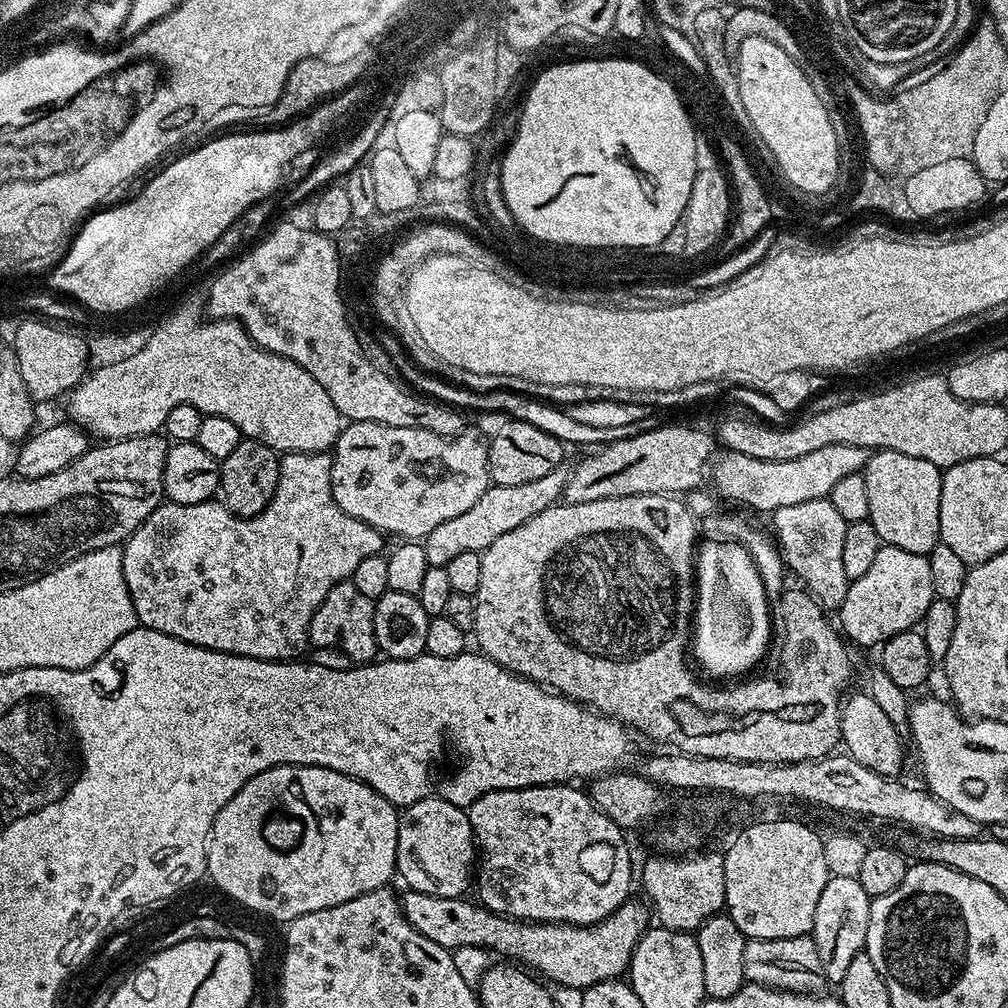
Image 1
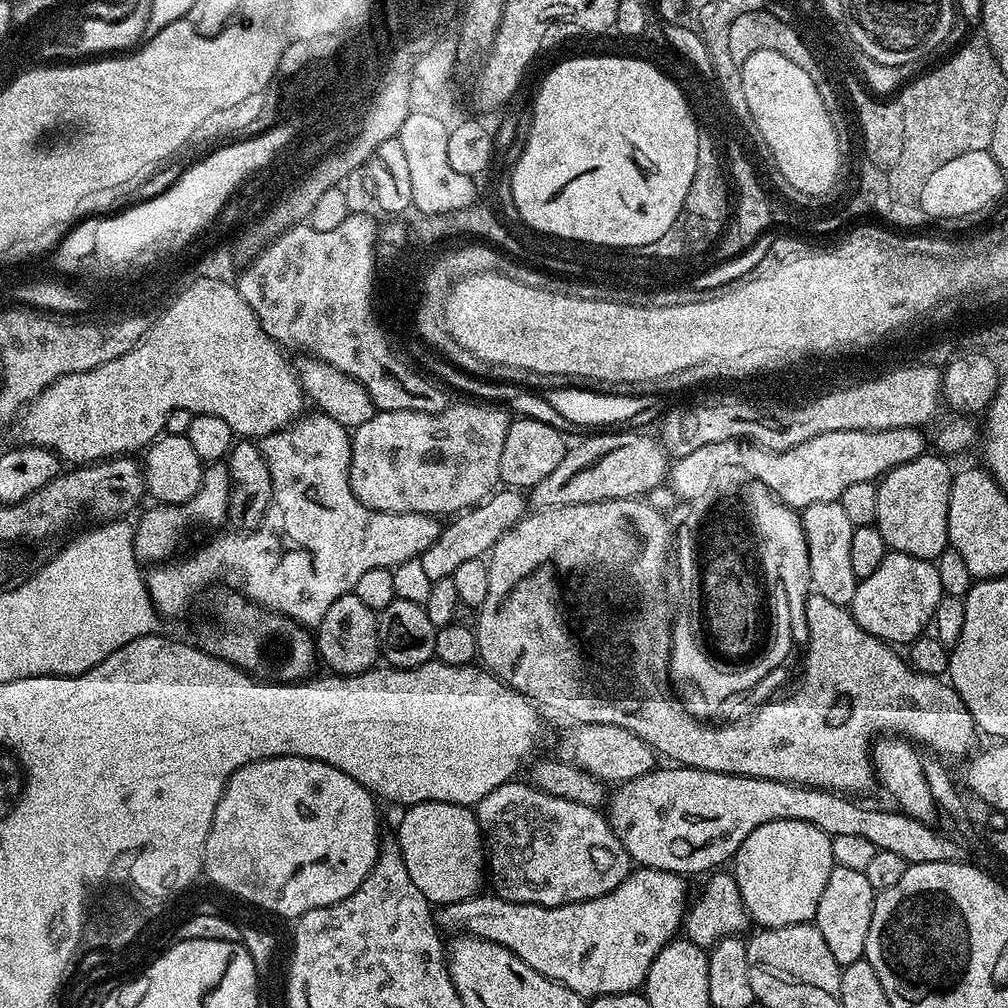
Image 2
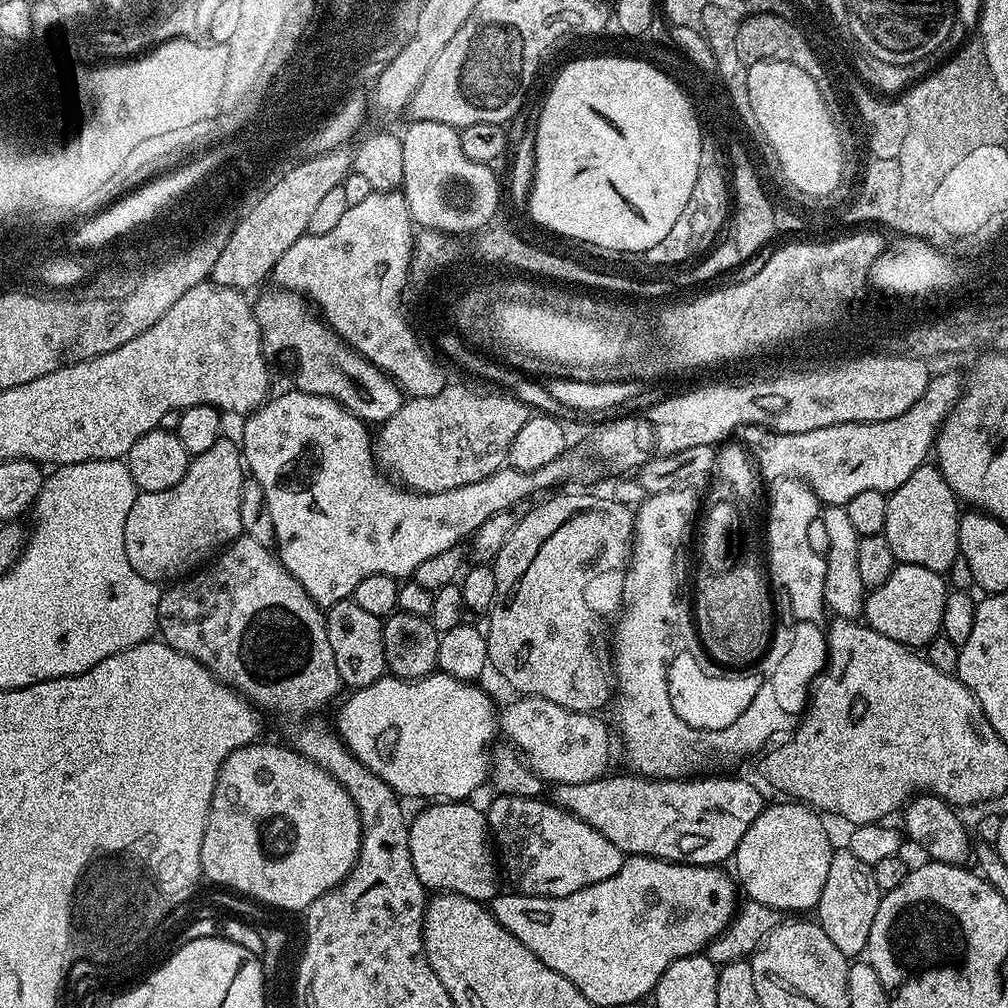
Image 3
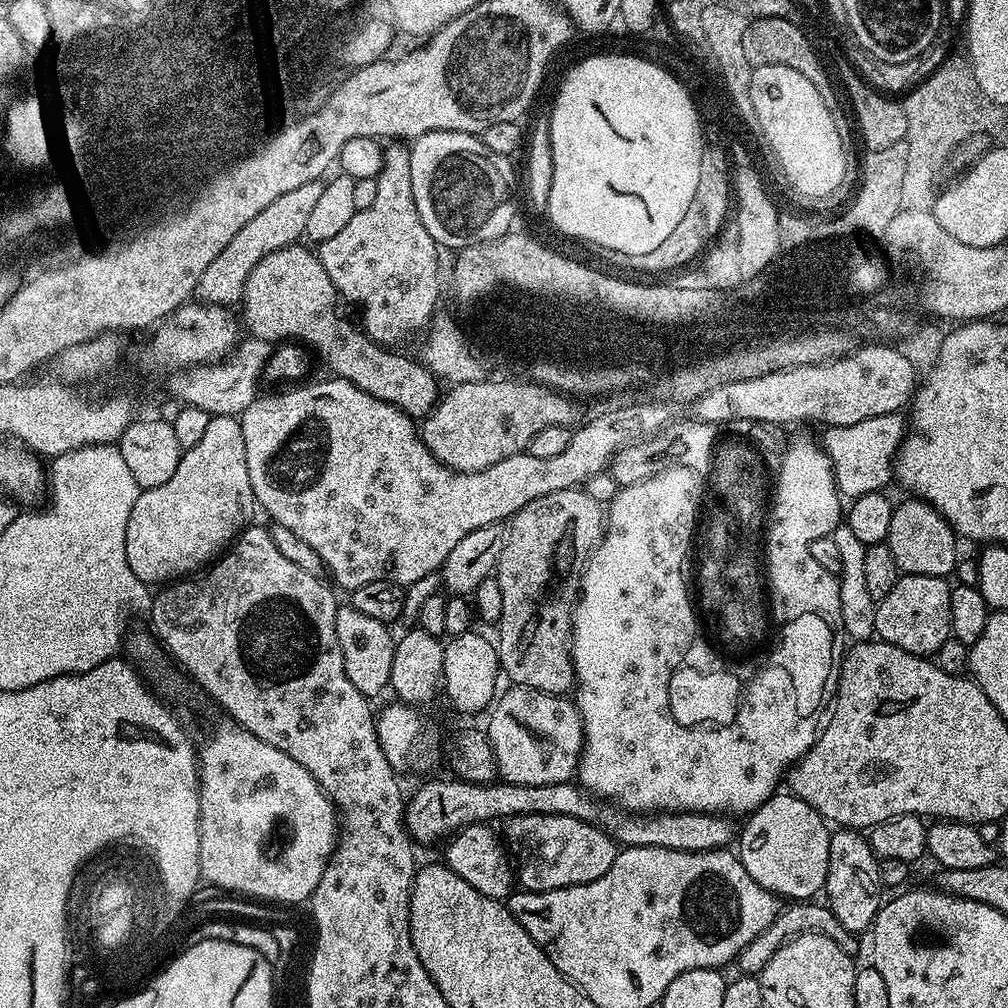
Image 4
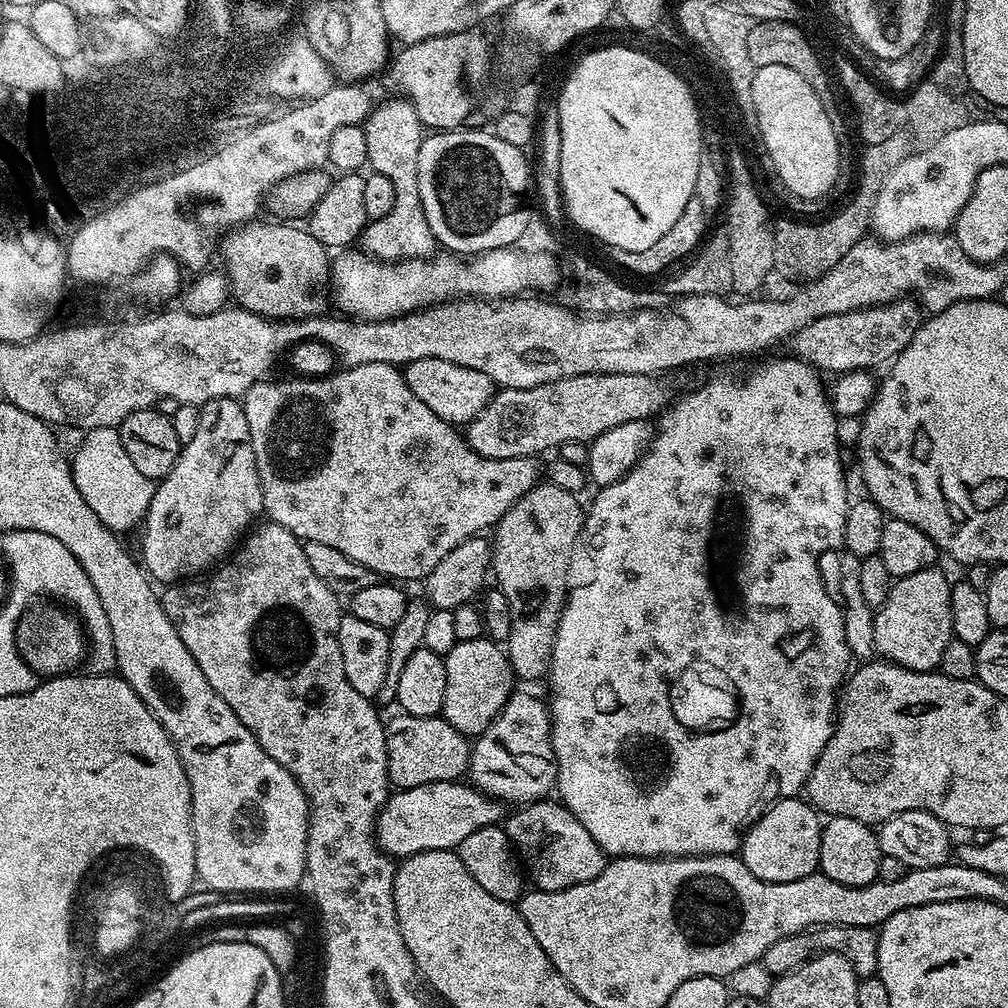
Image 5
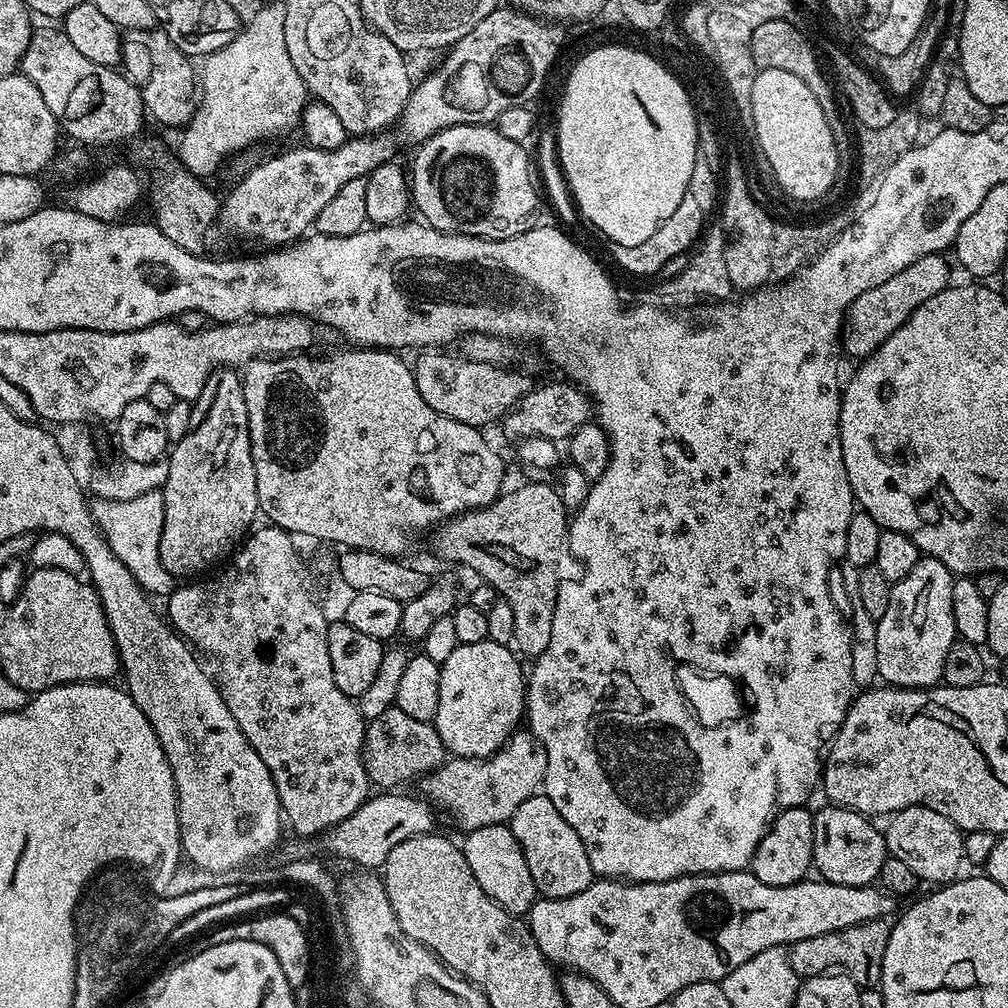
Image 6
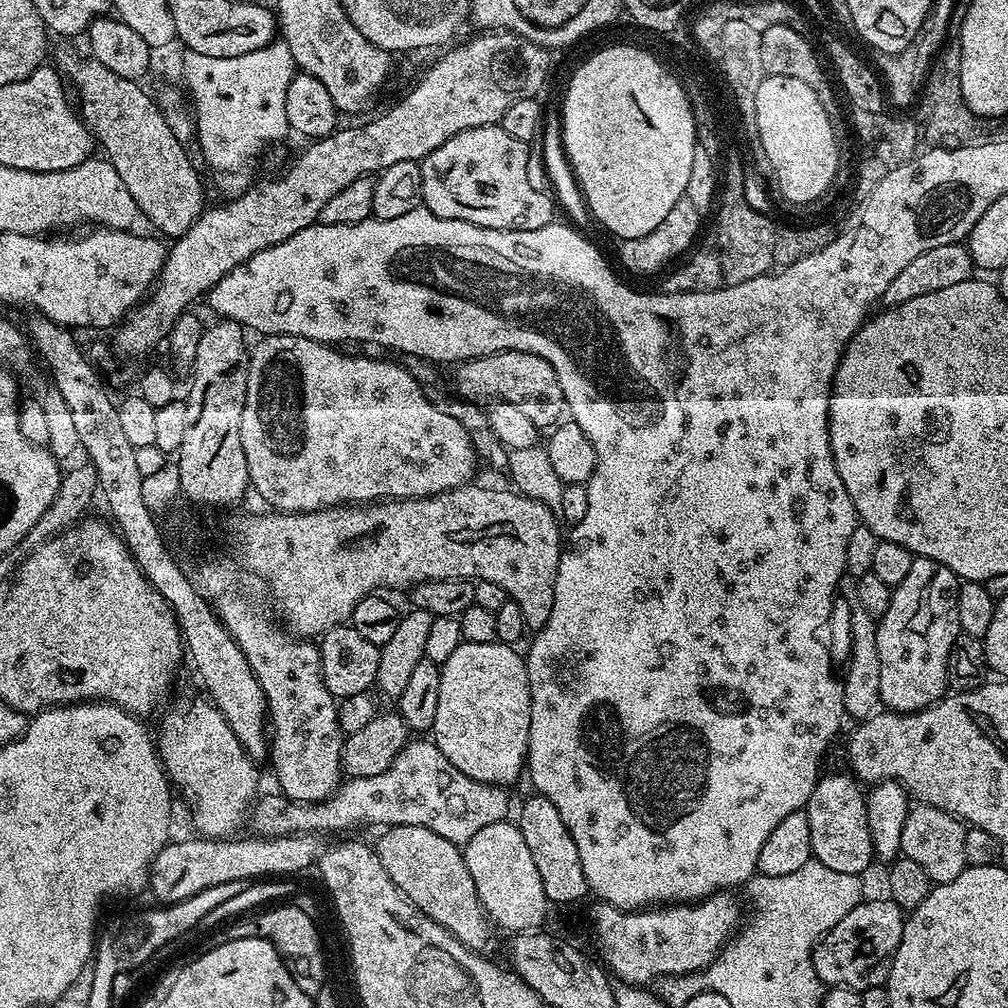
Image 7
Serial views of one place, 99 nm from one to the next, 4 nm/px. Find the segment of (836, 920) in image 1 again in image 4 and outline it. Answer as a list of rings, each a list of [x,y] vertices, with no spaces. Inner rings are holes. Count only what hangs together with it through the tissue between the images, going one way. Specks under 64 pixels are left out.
[[[836,830],[830,835],[830,862],[826,882],[822,889],[823,895],[828,895],[826,906],[838,918],[847,932],[867,933],[880,913],[882,885],[880,883],[880,860],[872,850],[871,843],[864,840],[859,831]]]

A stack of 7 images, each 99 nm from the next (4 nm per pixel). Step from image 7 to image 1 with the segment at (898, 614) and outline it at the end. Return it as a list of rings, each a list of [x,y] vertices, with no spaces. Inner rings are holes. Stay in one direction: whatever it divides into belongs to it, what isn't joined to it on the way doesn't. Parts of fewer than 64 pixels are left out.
[[[884,544],[874,557],[874,566],[870,566],[862,578],[849,583],[846,602],[842,602],[838,610],[838,628],[853,645],[875,649],[894,638],[894,634],[913,631],[934,599],[937,597],[928,556],[910,554],[910,550]]]

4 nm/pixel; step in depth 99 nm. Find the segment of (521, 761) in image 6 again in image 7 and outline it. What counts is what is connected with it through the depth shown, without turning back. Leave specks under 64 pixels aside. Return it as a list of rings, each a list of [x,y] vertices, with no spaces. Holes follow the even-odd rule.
[[[412,738],[382,774],[345,779],[332,795],[316,804],[297,804],[283,794],[261,795],[250,808],[251,831],[271,838],[302,832],[348,834],[351,828],[368,828],[371,824],[405,824],[426,826],[426,830],[442,834],[442,838],[450,843],[463,846],[478,834],[478,830],[509,815],[508,792],[509,789],[501,785],[466,778],[466,774],[462,774],[462,770],[458,770],[458,766],[454,766],[431,739]]]

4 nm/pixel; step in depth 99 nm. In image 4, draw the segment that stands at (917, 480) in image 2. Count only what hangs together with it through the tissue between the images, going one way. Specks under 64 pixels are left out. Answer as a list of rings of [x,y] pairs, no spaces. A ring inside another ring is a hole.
[[[904,498],[901,504],[897,503],[892,510],[890,518],[890,534],[887,538],[887,544],[890,546],[890,554],[894,554],[894,562],[898,562],[901,573],[909,576],[943,576],[951,577],[955,573],[958,563],[956,556],[956,543],[958,537],[956,531],[950,527],[948,521],[939,510],[933,508],[931,504],[919,498]]]

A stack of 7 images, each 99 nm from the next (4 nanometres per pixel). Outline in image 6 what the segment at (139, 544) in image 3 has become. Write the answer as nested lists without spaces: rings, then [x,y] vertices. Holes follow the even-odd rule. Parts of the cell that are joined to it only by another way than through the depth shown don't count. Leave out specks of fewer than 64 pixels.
[[[225,366],[216,368],[208,375],[198,398],[192,401],[192,429],[171,445],[167,462],[168,477],[162,486],[165,521],[161,534],[161,562],[177,578],[196,578],[207,573],[204,571],[214,567],[219,560],[229,559],[233,549],[249,535],[253,527],[252,519],[258,516],[260,507],[250,446],[244,382],[239,371]]]

